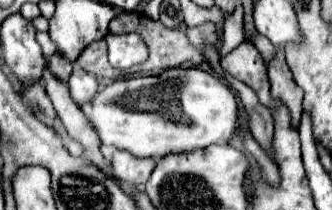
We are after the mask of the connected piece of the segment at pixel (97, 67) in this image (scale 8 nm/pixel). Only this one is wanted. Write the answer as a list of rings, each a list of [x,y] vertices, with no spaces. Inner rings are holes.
[[[96,41],[96,43],[90,43],[80,59],[78,59],[78,65],[88,71],[88,73],[94,73],[98,77],[116,77],[120,75],[116,69],[112,69],[108,65],[108,59],[106,59],[106,43],[104,41]]]

